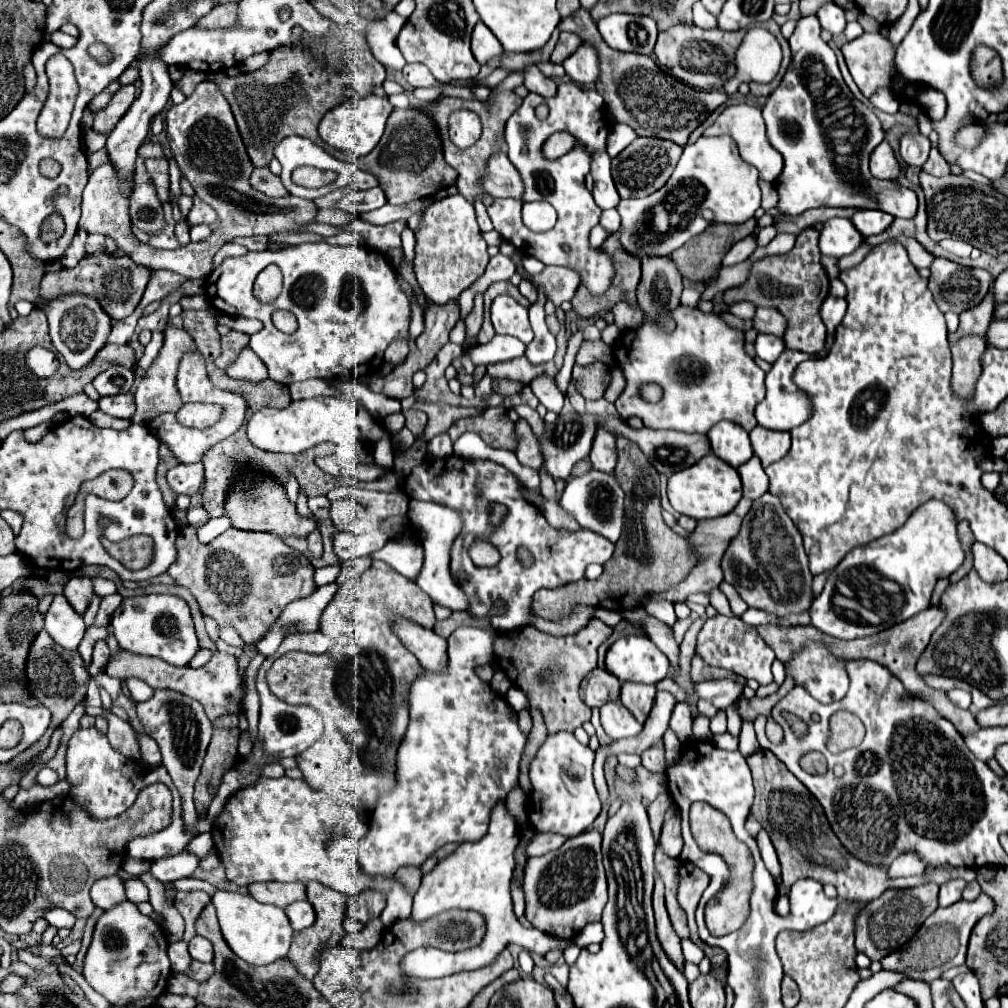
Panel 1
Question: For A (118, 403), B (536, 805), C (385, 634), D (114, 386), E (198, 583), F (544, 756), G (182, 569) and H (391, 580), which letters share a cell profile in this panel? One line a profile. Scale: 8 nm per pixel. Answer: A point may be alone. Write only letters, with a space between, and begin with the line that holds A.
A
B F
C H
D
E G

